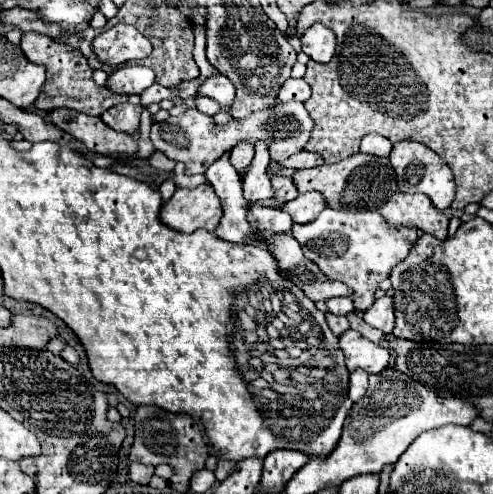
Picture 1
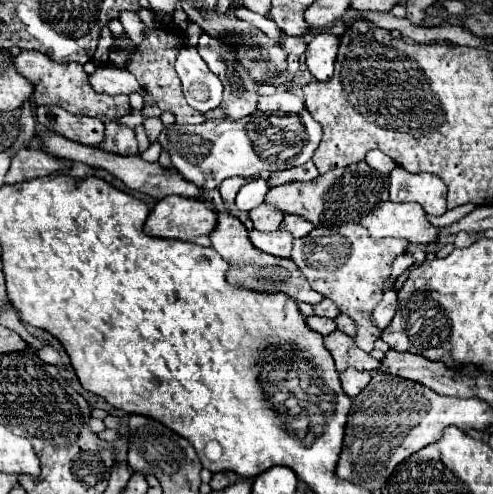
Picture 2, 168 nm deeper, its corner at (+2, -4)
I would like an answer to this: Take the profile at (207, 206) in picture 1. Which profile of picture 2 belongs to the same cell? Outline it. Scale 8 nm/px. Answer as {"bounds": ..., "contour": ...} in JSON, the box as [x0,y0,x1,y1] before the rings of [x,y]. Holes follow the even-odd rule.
{"bounds":[145,196,217,240],"contour":[[[167,196],[151,210],[145,232],[159,238],[193,240],[201,234],[211,234],[217,226],[217,212],[201,198]]]}

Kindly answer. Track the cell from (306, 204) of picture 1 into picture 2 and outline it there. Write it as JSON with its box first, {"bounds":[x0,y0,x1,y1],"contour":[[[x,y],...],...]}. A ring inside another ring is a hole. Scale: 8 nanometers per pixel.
{"bounds":[281,214,315,238],"contour":[[[285,214],[283,222],[281,222],[281,228],[283,230],[289,230],[295,238],[301,238],[301,236],[309,234],[315,226],[313,226],[313,222],[305,222],[305,218],[297,218],[293,214],[289,214],[289,216]]]}

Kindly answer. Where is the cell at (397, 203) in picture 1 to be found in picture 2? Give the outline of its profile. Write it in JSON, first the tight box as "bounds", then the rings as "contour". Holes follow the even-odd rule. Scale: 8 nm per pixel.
{"bounds":[361,202,439,244],"contour":[[[383,202],[377,210],[367,214],[361,224],[369,230],[373,238],[405,238],[411,244],[431,244],[439,238],[439,228],[435,228],[417,204],[397,204]]]}

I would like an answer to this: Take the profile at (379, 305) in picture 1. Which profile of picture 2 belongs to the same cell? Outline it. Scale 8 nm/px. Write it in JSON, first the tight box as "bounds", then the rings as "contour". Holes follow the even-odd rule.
{"bounds":[371,286,397,332],"contour":[[[391,286],[391,288],[383,294],[383,300],[373,308],[371,322],[383,332],[383,330],[389,326],[395,310],[397,310],[397,292],[395,292],[395,288]]]}

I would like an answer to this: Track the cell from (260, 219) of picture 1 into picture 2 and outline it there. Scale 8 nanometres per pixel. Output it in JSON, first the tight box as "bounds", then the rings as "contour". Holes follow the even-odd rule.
{"bounds":[249,230,293,258],"contour":[[[249,230],[249,238],[253,242],[255,248],[273,254],[273,256],[281,256],[281,258],[289,258],[291,254],[291,242],[293,236],[287,230],[275,230],[269,234],[261,234],[259,230]]]}

